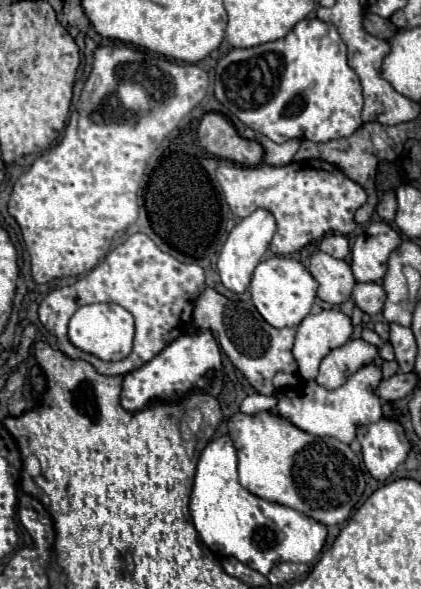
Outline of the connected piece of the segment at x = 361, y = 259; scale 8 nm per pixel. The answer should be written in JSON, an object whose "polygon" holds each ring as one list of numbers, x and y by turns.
{"polygon":[[383,220,371,222,351,248,351,270,357,282,381,282,389,254,401,244,399,232]]}

